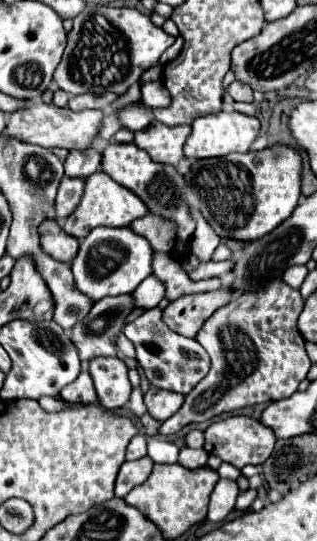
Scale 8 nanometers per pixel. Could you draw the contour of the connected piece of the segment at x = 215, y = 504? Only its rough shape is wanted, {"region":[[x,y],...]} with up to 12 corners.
{"region":[[220,479],[210,497],[208,521],[224,521],[234,509],[236,481]]}

